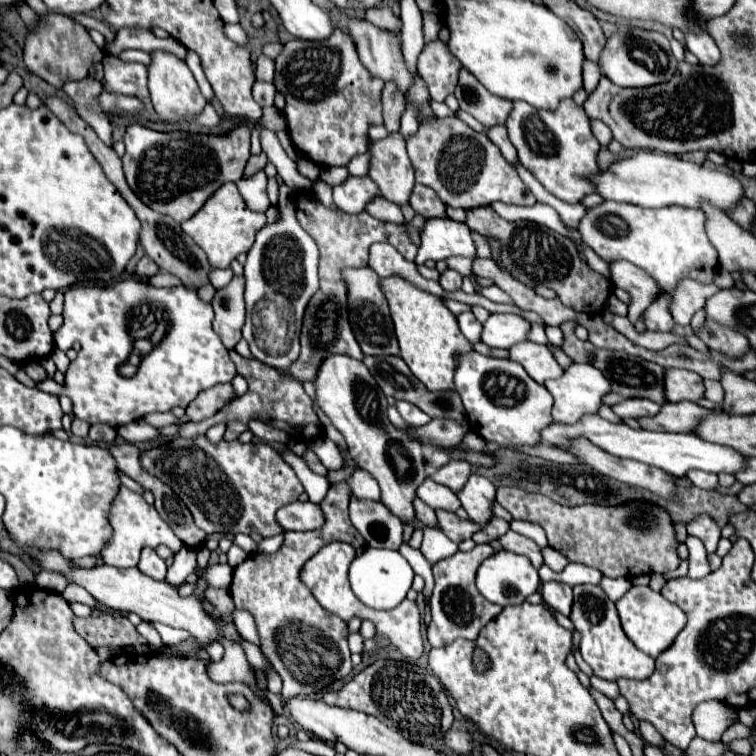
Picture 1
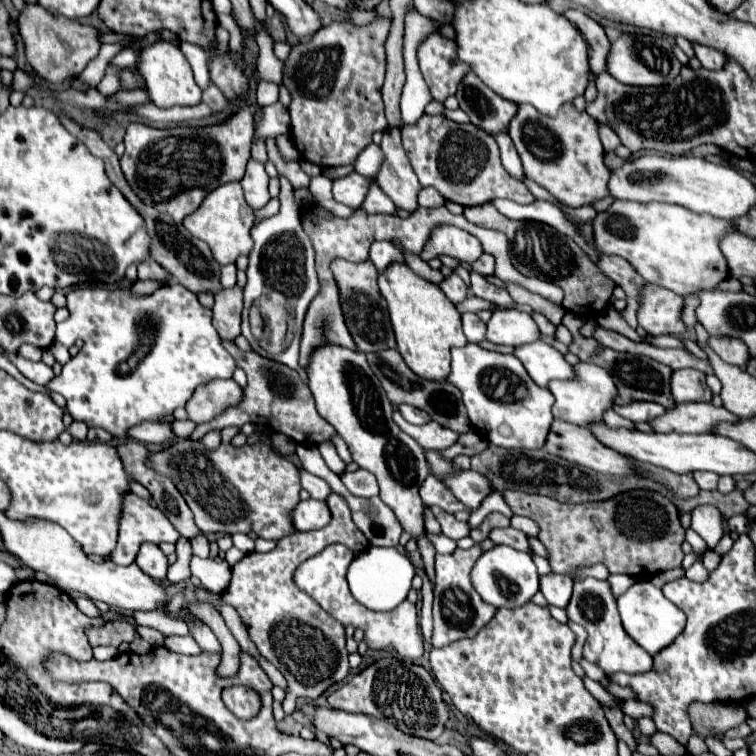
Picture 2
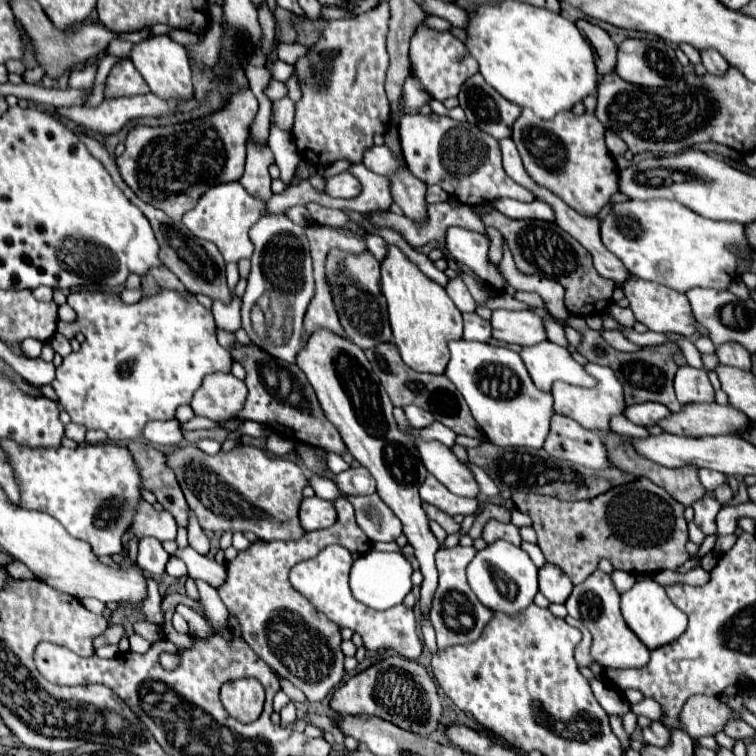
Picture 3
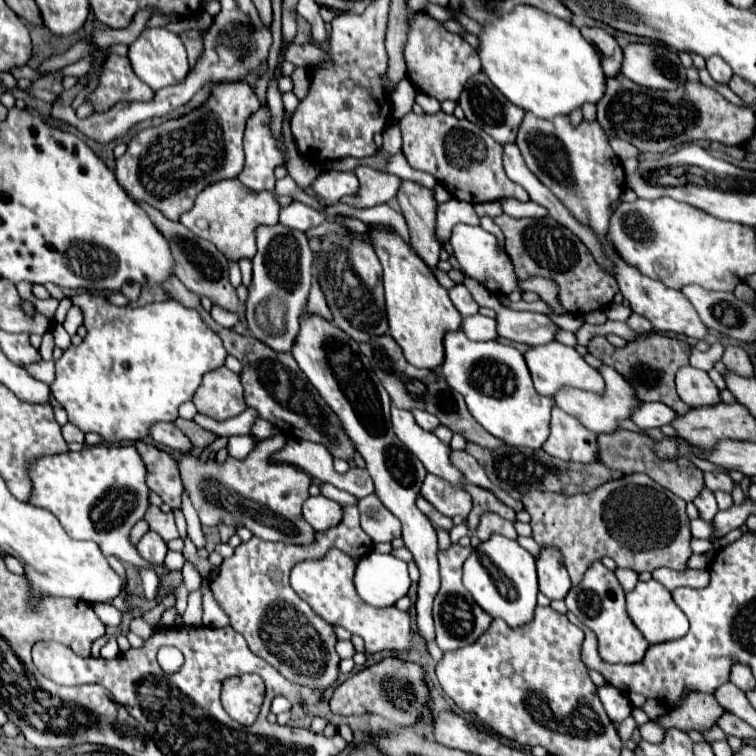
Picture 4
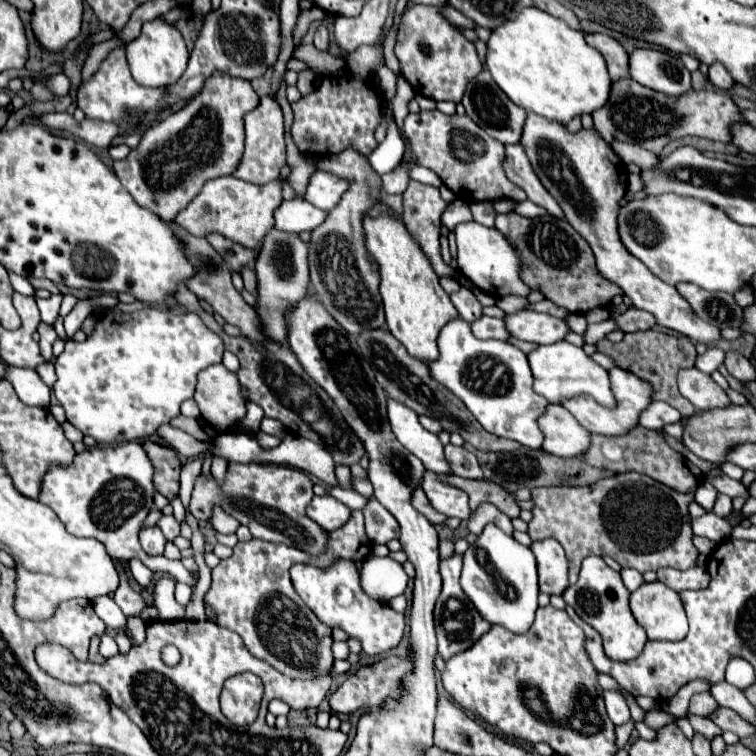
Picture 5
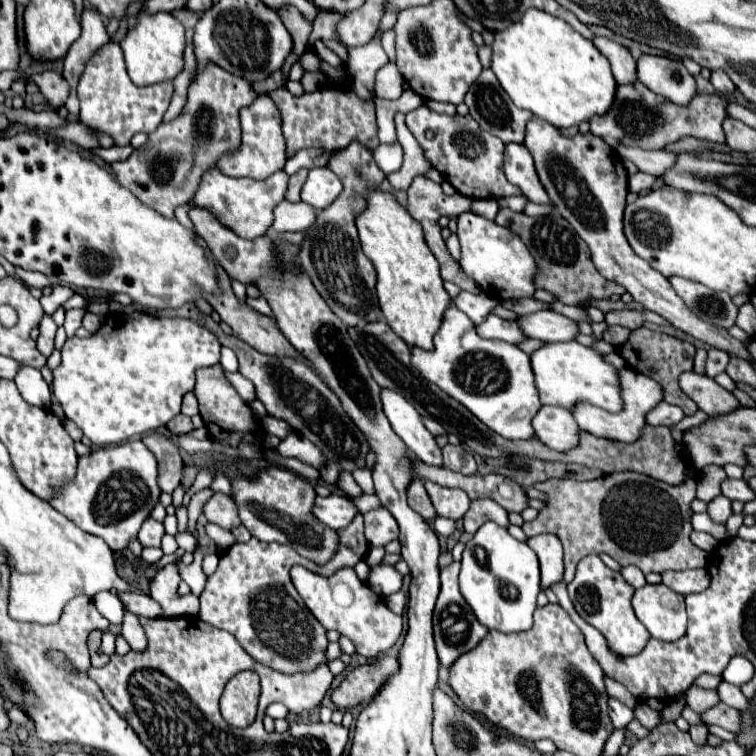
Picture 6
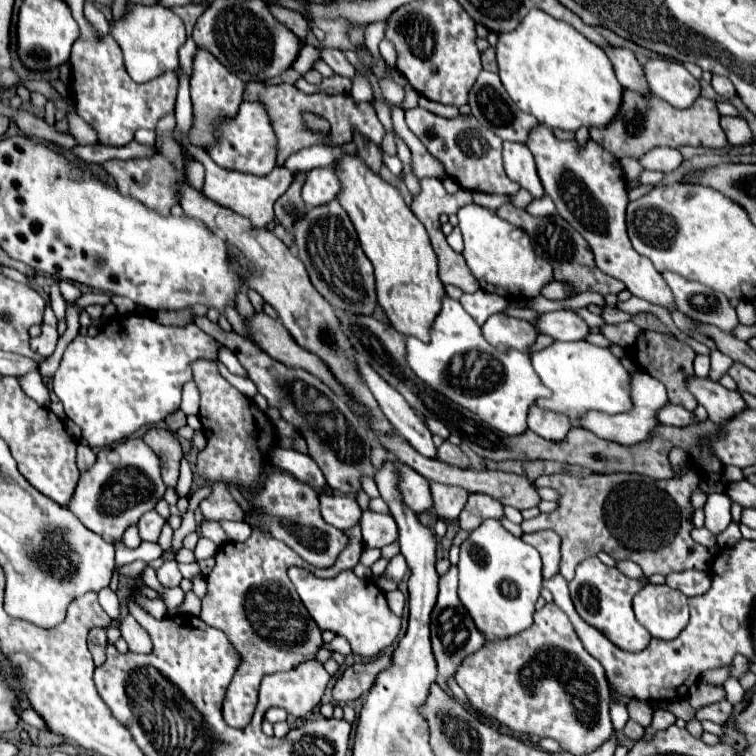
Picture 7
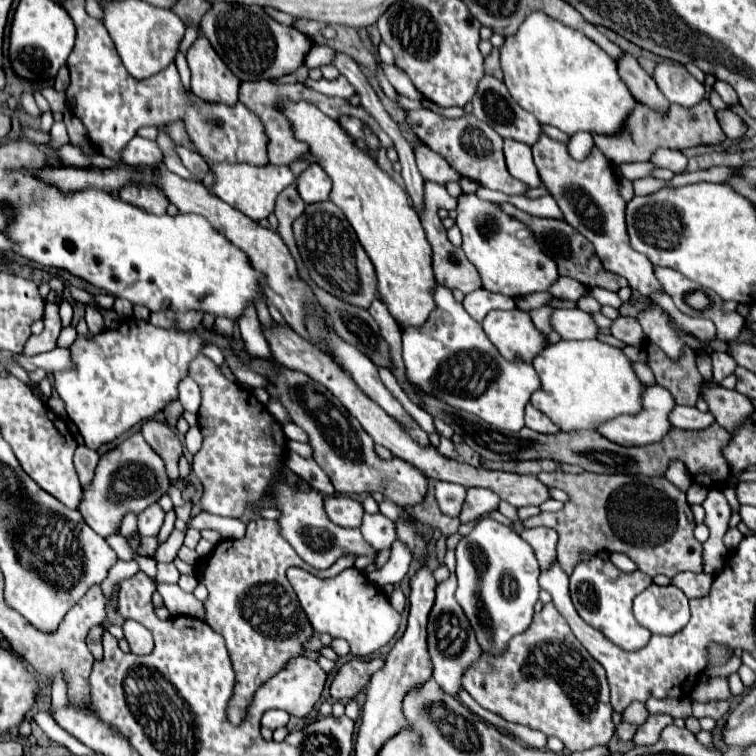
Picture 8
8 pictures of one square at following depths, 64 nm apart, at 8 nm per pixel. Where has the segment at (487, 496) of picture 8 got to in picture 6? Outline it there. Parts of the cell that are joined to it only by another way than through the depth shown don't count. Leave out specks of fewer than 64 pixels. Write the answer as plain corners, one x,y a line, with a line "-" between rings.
488,498
472,500
468,512
464,514
464,530
474,534
488,520
494,520
496,524
506,528
508,526
508,512
500,504
496,504
494,500
488,500

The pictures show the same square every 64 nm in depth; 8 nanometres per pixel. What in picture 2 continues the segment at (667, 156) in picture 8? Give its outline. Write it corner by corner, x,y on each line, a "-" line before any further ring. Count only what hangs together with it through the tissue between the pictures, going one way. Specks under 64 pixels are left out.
600,124
600,140
606,152
614,152
620,146
620,138
616,138
616,134
606,124

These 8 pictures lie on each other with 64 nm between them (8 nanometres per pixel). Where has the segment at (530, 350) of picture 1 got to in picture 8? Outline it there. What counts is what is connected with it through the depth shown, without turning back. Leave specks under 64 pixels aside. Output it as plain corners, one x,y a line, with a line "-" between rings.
560,340
544,348
532,366
540,376
540,388
530,402
562,432
598,430
600,424
616,416
642,410
644,384
636,376
630,358
616,346
600,340

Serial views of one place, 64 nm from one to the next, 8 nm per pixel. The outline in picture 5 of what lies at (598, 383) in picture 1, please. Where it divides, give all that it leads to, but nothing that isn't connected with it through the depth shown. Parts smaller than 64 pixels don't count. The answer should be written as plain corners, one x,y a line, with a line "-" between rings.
612,368
610,370
610,380
612,380
612,392
616,396
616,408
614,410
608,410
608,408
596,404
590,396
576,396
576,400
566,400
564,408
580,422
582,428
586,428
592,434
626,436
632,428
638,426
640,414
650,406
650,402
652,402
652,384
648,384
646,380
640,380
638,376
634,376
632,372
626,372
622,368

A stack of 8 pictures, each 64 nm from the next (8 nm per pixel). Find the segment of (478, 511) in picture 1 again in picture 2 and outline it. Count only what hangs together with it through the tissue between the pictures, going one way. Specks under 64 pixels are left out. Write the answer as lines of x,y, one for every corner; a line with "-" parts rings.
426,450
426,460
432,476
444,482
450,488
450,492
468,508
476,510
482,498
490,494
490,482
486,476
474,470
458,470
452,460
440,454
440,450

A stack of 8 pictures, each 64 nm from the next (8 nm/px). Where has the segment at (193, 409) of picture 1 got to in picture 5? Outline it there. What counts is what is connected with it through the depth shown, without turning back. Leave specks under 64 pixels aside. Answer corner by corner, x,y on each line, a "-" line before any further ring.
222,364
208,366
198,374
198,386
194,392
200,416
212,428
224,432
238,432
240,420
246,416
246,404
238,388
236,374
228,372

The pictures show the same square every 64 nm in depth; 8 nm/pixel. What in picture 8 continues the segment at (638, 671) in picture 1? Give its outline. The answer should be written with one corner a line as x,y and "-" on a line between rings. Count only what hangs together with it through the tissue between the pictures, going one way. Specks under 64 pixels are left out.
600,556
592,558
590,562
580,562
576,564
576,568
572,570
570,574
570,596
572,596
572,602
574,602
574,608
578,610
580,618
584,618
592,628
600,630
612,644
620,646
622,650
640,650
648,644
648,628
640,626
636,620
634,620
634,614
632,614
632,600
634,596
638,596
640,592
644,592
648,586
652,584
652,578
640,570
634,570
634,572
622,572
618,570
610,560
602,560

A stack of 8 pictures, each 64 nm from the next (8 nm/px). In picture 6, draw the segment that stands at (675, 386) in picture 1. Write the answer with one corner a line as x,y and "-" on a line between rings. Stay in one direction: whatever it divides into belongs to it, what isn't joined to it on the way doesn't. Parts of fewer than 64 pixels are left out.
684,372
680,376
680,388
710,418
734,412
740,406
740,402
736,400
736,396
732,392
724,390
716,380
702,376
702,374
696,374
696,372

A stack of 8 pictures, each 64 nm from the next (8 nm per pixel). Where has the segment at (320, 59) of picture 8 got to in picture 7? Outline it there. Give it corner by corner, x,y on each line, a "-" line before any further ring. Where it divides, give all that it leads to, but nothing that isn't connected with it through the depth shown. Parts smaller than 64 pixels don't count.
306,44
306,46
300,50
300,54
298,54
296,62
292,64
292,68
298,70
300,74
306,74
308,70
312,70
312,66
316,64
316,60
320,60
320,58
322,58
322,52
320,52
318,48

